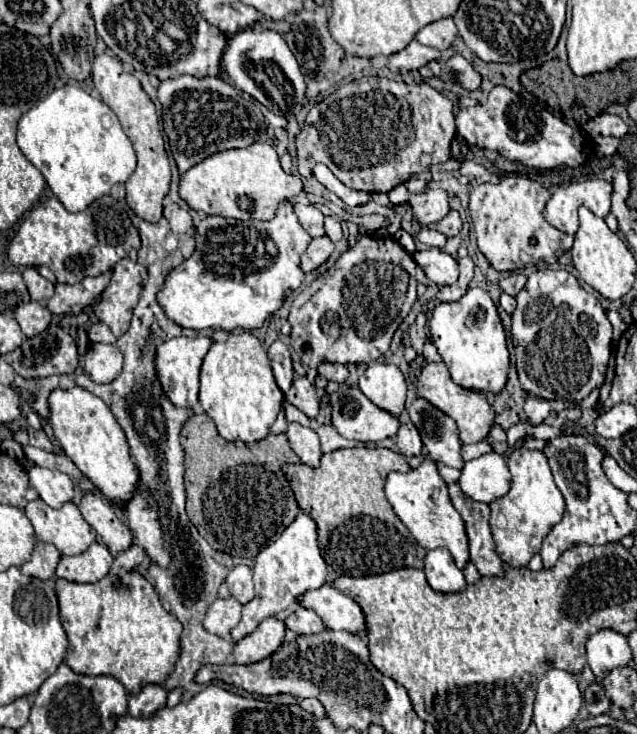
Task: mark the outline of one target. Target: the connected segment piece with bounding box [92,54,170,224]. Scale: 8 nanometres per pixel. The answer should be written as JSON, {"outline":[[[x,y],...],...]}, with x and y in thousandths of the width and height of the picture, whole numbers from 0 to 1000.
{"outline":[[[170,74],[151,76],[151,82],[144,84],[144,106],[160,139],[185,158],[192,177],[204,188],[217,213],[217,226],[198,248],[198,275],[214,294],[245,305],[254,297],[254,272],[267,256],[267,223],[257,204],[245,147],[232,128],[223,123],[217,106],[195,98],[188,82],[179,82]]]}

